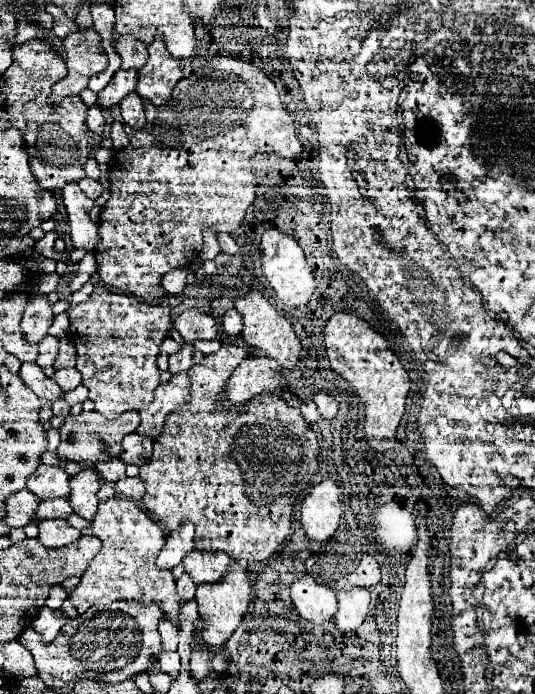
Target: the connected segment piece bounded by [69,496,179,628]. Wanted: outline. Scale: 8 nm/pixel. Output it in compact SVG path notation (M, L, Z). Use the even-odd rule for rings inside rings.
M109 498L99 504L92 525L92 533L103 542L101 552L91 560L87 572L81 576L79 586L69 594L73 606L81 602L109 604L115 600L127 602L157 602L163 618L179 628L179 594L171 570L157 568L155 558L165 544L165 532L129 498Z

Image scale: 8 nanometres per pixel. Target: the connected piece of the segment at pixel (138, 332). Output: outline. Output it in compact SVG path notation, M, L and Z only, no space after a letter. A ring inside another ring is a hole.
M95 286L93 294L77 306L67 310L71 326L69 338L77 350L77 370L83 376L83 386L89 390L89 400L95 404L95 410L107 416L109 420L117 418L127 410L141 412L145 410L151 400L159 382L159 368L155 364L159 346L165 338L171 336L171 308L167 304L145 304L135 296L109 292L107 286Z

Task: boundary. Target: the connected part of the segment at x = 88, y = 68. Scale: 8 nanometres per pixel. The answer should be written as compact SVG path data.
M93 28L77 30L63 40L67 76L53 86L49 102L61 102L65 96L75 96L87 88L89 78L107 68L107 54L101 46L101 36Z

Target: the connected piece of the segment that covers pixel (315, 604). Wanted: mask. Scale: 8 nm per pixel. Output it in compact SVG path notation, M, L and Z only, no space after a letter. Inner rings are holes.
M301 576L291 584L291 600L301 618L321 624L335 616L337 612L337 598L335 590L317 584L311 576Z

